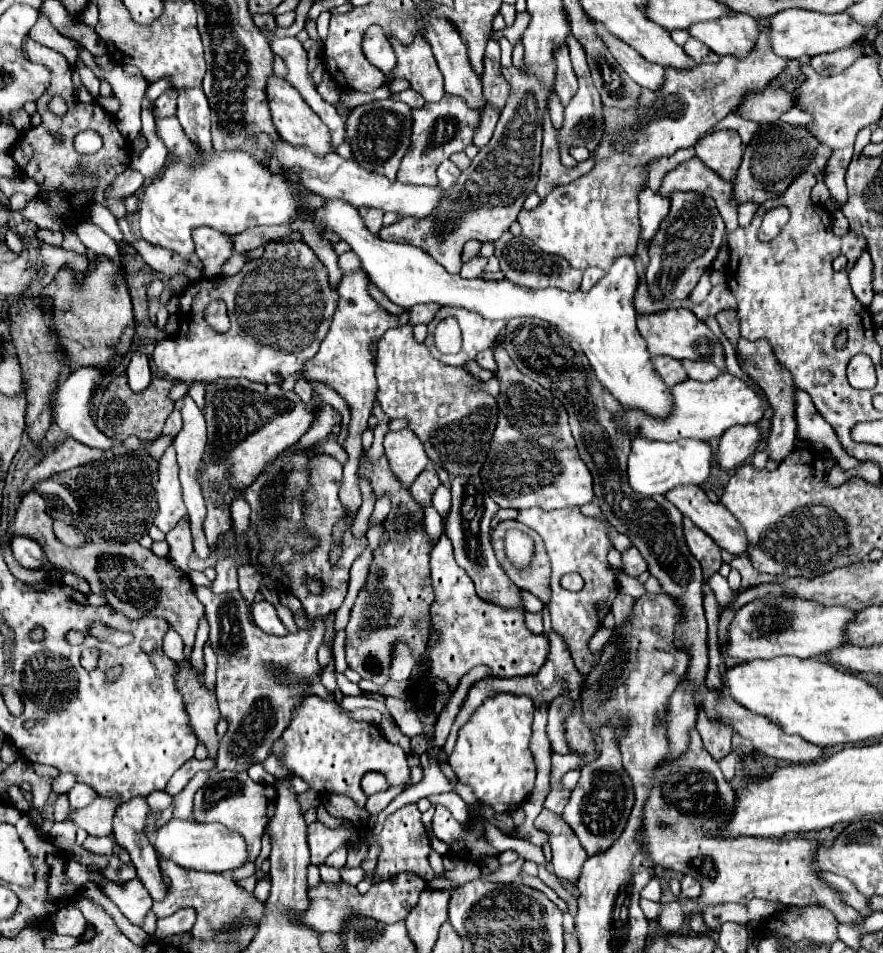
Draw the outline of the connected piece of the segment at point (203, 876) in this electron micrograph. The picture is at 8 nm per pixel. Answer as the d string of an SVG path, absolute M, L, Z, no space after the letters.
M158 855L158 863L160 863L160 871L162 875L166 875L170 879L170 887L166 891L166 897L162 901L156 901L152 911L156 913L158 919L168 917L174 914L178 909L194 909L196 911L196 923L194 923L194 937L214 937L222 925L230 925L232 921L242 921L242 919L254 919L260 921L262 913L264 913L264 905L260 901L256 901L250 893L244 893L244 889L240 889L230 877L222 875L222 873L208 873L208 871L194 871L194 869L184 869L180 865L176 865L174 861L160 857Z

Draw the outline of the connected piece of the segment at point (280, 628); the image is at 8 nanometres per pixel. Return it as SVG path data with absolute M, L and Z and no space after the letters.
M266 599L254 603L252 615L254 615L256 625L258 625L264 633L268 633L268 635L276 635L276 637L286 635L286 629L284 629L284 625L282 625L282 621L278 619L276 609L274 609Z

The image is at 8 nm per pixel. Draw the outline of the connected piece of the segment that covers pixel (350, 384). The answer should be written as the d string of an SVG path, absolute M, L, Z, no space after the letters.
M362 271L344 275L340 287L338 287L338 307L334 311L330 331L326 339L320 345L320 351L312 361L304 365L304 375L308 381L318 381L322 385L328 385L334 389L348 405L350 409L350 425L348 425L348 437L344 441L344 449L348 453L348 461L344 465L342 485L340 485L340 503L346 509L342 519L336 521L332 529L332 549L330 549L330 561L336 565L336 561L342 555L342 539L348 527L348 521L358 513L362 507L362 493L358 485L358 461L364 453L362 449L362 433L368 429L368 417L372 409L372 401L376 399L376 377L374 377L374 361L370 355L370 341L380 339L384 331L392 327L400 327L402 323L396 321L394 315L384 311L370 295L368 295L368 277Z

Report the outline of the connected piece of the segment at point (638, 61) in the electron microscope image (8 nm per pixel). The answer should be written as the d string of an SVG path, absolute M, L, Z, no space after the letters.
M596 25L594 27L598 29L600 37L604 39L604 43L608 43L608 49L610 53L614 55L614 59L624 67L624 71L642 87L642 89L648 89L648 91L658 91L662 89L664 85L664 67L660 65L654 65L654 63L648 63L640 57L640 53L632 51L630 45L624 45L622 41L616 41L616 37L612 37L612 33L608 33L604 29L604 25Z

